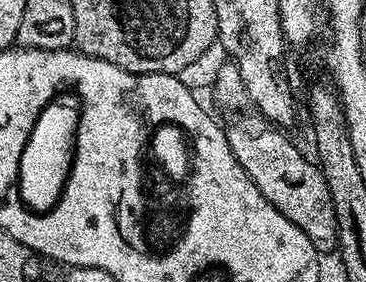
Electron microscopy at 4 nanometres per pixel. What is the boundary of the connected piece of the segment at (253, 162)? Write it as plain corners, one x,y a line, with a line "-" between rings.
231,123
226,124
225,130
233,157
241,161
241,169
245,169
253,185
261,189
261,197
265,197
265,201
269,201
269,205
273,205
282,215
289,217
289,221
293,221
293,225
297,225
297,229
313,241
316,251
334,252
337,247
337,217
333,213
333,201
318,162
310,158
307,160
283,136
286,134
274,126
263,125
260,131
251,131
247,123

